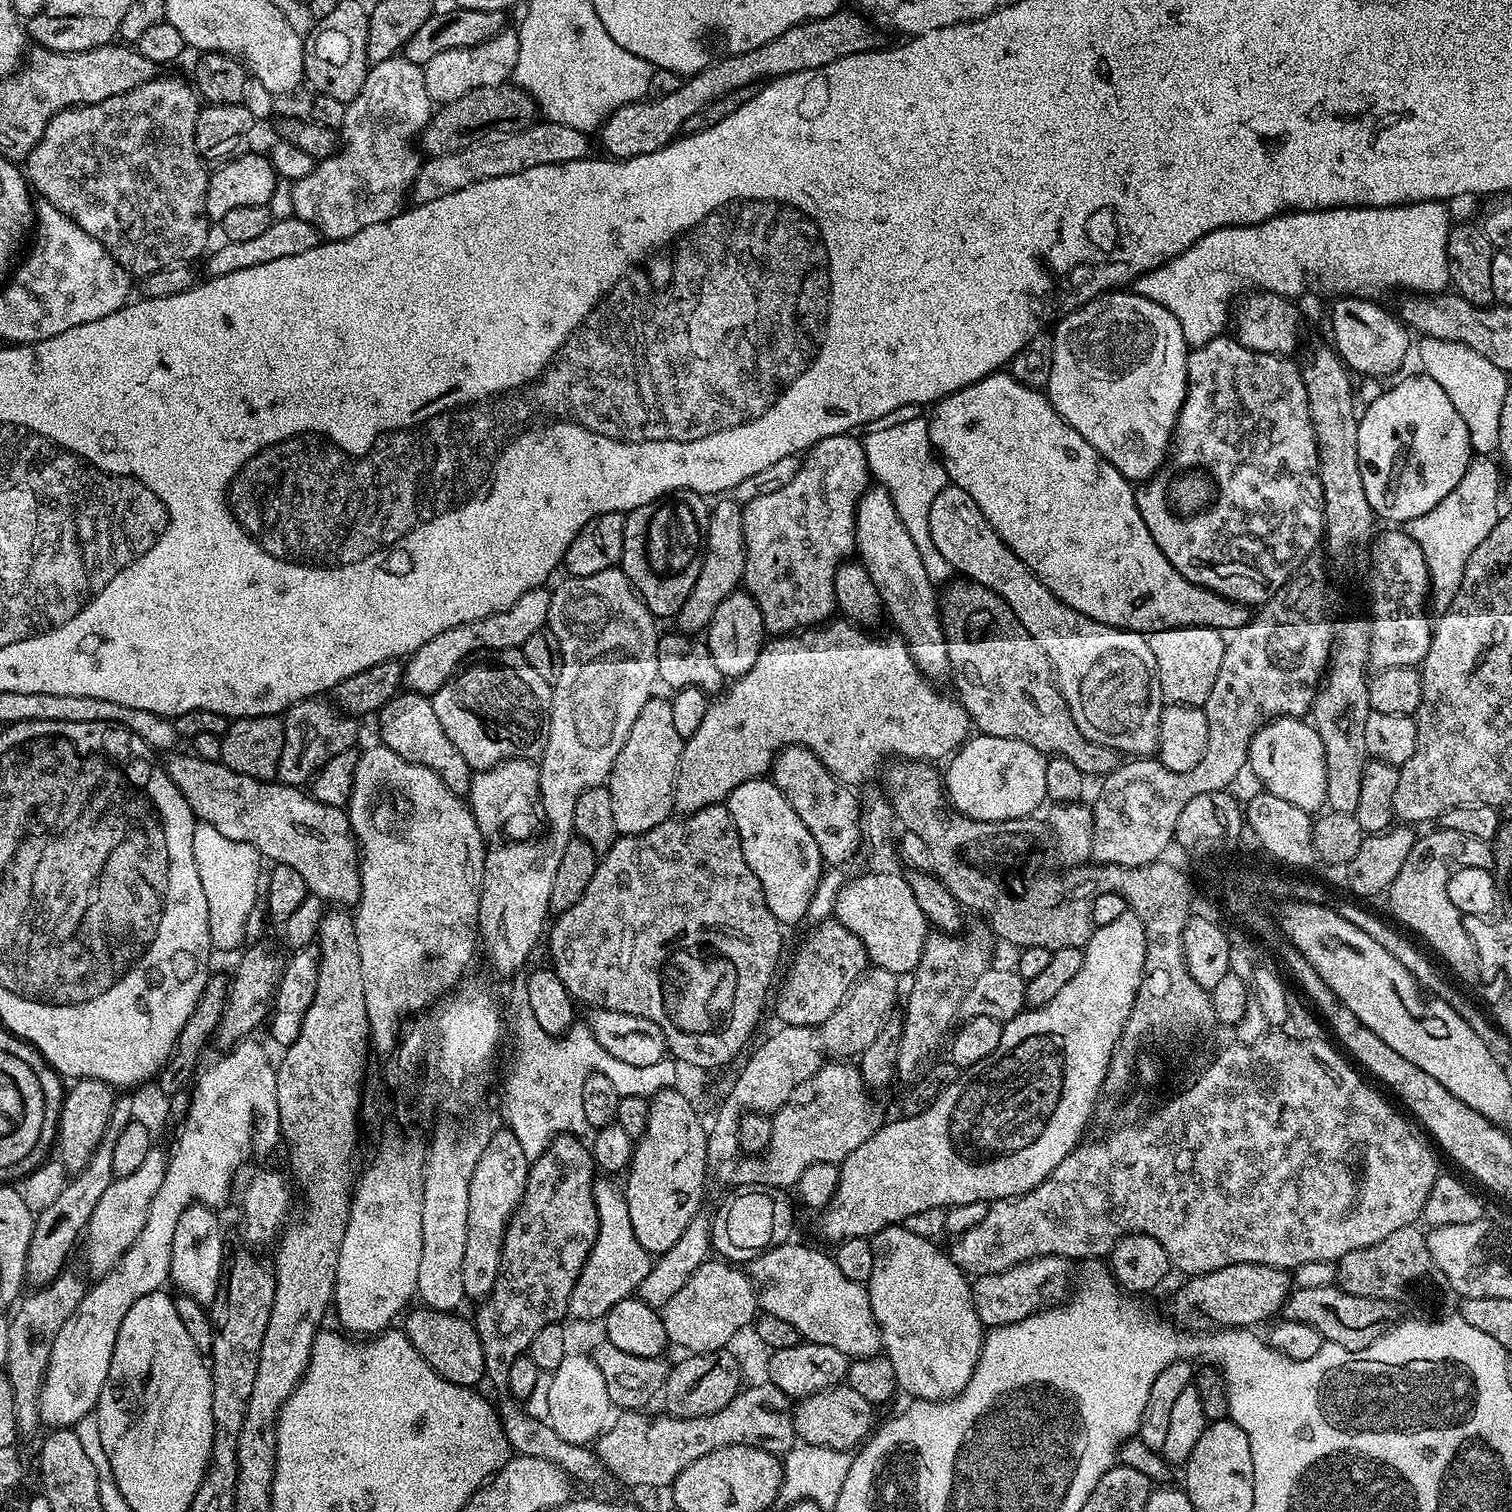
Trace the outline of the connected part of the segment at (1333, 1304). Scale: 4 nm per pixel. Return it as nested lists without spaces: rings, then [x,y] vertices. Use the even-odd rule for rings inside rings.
[[[1335,1283],[1326,1286],[1317,1286],[1314,1290],[1296,1288],[1288,1293],[1287,1300],[1284,1301],[1282,1316],[1285,1320],[1300,1320],[1302,1323],[1309,1324],[1318,1332],[1324,1342],[1337,1344],[1351,1352],[1362,1350],[1370,1346],[1379,1336],[1384,1335],[1390,1327],[1388,1319],[1392,1316],[1393,1305],[1386,1300],[1375,1300],[1374,1298],[1362,1298],[1349,1292]]]

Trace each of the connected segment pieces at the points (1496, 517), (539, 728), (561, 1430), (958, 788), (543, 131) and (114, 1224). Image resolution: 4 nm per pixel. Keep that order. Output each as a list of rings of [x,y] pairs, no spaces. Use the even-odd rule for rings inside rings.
[[[1473,455],[1466,466],[1466,474],[1462,474],[1462,482],[1458,482],[1458,486],[1454,486],[1454,490],[1434,506],[1434,510],[1422,514],[1422,518],[1409,520],[1406,525],[1408,535],[1422,548],[1428,567],[1430,608],[1436,614],[1442,614],[1450,602],[1454,602],[1454,594],[1458,594],[1458,586],[1462,586],[1462,574],[1466,574],[1466,562],[1470,562],[1470,554],[1482,546],[1486,534],[1490,534],[1500,521],[1500,472],[1501,465],[1491,455]]]
[[[503,648],[497,652],[488,650],[469,659],[455,676],[433,692],[430,699],[434,714],[438,714],[438,723],[446,730],[446,738],[454,742],[454,747],[462,753],[462,758],[472,769],[485,772],[507,760],[535,761],[544,752],[550,730],[552,713],[553,685],[541,678],[526,662],[523,651],[515,648]]]
[[[568,1355],[562,1366],[552,1373],[550,1382],[550,1410],[546,1420],[558,1438],[574,1444],[591,1445],[605,1431],[610,1420],[608,1412],[612,1411],[606,1378],[602,1378],[602,1370],[598,1370],[595,1359],[591,1355]]]
[[[983,734],[973,735],[965,740],[958,751],[947,761],[948,769],[942,772],[942,788],[946,800],[961,816],[972,820],[1022,820],[1046,800],[1046,766],[1049,757],[1021,740],[994,738]]]
[[[537,122],[526,130],[493,136],[491,140],[474,142],[474,146],[466,146],[466,150],[425,159],[421,163],[416,179],[412,181],[411,199],[414,198],[413,201],[416,204],[434,202],[434,198],[446,198],[446,194],[454,194],[486,178],[522,174],[522,170],[530,170],[534,166],[550,166],[589,159],[588,138],[590,136],[587,131],[572,129],[568,125]]]
[[[154,1146],[150,1154],[146,1154],[146,1162],[138,1166],[138,1170],[125,1176],[117,1176],[110,1186],[106,1186],[98,1206],[94,1206],[94,1214],[90,1214],[90,1222],[82,1236],[84,1260],[93,1272],[93,1277],[99,1278],[107,1274],[118,1262],[118,1258],[122,1258],[122,1254],[130,1250],[134,1238],[138,1238],[138,1233],[142,1231],[142,1226],[146,1226],[150,1202],[154,1202],[154,1194],[158,1194],[158,1189],[162,1187],[167,1165],[166,1152],[160,1146]]]

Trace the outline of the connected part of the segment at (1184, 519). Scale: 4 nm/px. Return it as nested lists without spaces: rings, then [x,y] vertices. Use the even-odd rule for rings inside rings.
[[[1228,334],[1215,336],[1215,338],[1210,342],[1206,342],[1201,348],[1192,348],[1188,353],[1188,389],[1186,390],[1186,398],[1182,402],[1180,413],[1174,425],[1174,439],[1170,445],[1170,455],[1167,457],[1164,467],[1159,472],[1155,472],[1151,478],[1143,481],[1135,489],[1136,505],[1142,514],[1142,522],[1146,522],[1146,530],[1150,530],[1150,534],[1154,538],[1158,550],[1162,550],[1162,554],[1166,554],[1168,561],[1190,582],[1194,582],[1203,588],[1209,588],[1211,592],[1217,592],[1219,596],[1225,596],[1227,600],[1237,604],[1245,606],[1265,604],[1287,580],[1291,580],[1297,572],[1301,571],[1303,564],[1300,563],[1315,550],[1316,539],[1319,541],[1324,534],[1324,499],[1322,498],[1322,482],[1318,478],[1318,446],[1314,438],[1314,426],[1310,422],[1310,410],[1306,402],[1306,386],[1302,382],[1300,369],[1301,365],[1297,361],[1295,364],[1292,358],[1289,358],[1287,355],[1277,354],[1275,352],[1255,352],[1246,346],[1242,346],[1235,338]]]

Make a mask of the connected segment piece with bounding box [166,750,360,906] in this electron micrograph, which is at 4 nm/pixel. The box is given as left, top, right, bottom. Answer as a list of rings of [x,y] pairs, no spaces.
[[[173,751],[169,755],[173,756],[166,760],[168,777],[174,786],[178,786],[178,790],[182,790],[197,821],[214,826],[214,830],[221,832],[225,838],[234,838],[234,842],[253,844],[265,861],[285,864],[290,866],[290,870],[298,870],[309,893],[322,898],[329,905],[355,906],[360,903],[360,854],[344,808],[318,802],[303,787],[255,780],[230,770],[219,760],[203,760],[187,751],[180,751]]]

